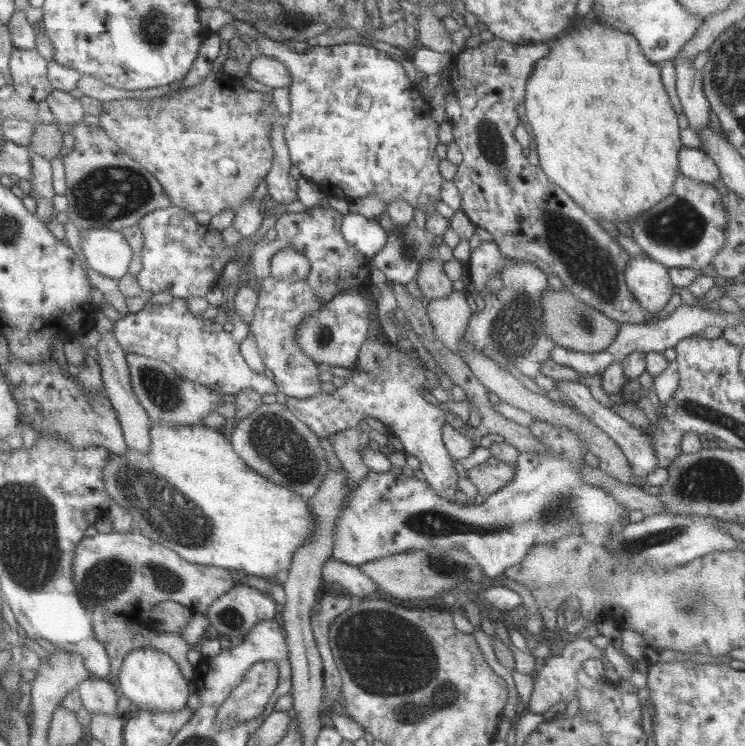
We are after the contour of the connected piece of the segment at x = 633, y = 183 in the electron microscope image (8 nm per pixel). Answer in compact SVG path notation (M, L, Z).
M594 20L587 26L577 25L553 38L553 42L549 45L549 51L543 58L535 62L533 71L527 79L523 103L525 112L522 119L528 127L530 136L536 142L535 152L538 156L538 166L547 175L549 181L565 191L573 199L573 202L577 203L587 215L590 215L590 218L597 222L600 219L605 219L612 224L614 221L629 224L630 220L636 221L636 216L643 210L651 210L653 205L669 196L673 191L673 181L679 173L678 152L682 145L679 142L680 129L677 125L677 113L673 111L673 107L669 103L665 88L663 88L661 79L659 79L659 73L658 65L645 58L645 55L639 49L639 45L637 45L637 39L633 35Z

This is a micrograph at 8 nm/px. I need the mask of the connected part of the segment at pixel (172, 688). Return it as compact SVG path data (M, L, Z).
M148 645L133 650L125 658L119 676L118 689L120 695L129 699L135 709L175 713L184 710L187 707L187 702L189 702L189 679L181 670L180 663L172 655Z

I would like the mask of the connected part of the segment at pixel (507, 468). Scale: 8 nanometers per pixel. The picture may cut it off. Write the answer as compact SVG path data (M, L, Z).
M489 456L465 470L465 476L475 485L478 494L487 498L511 482L515 466L515 463L507 464Z

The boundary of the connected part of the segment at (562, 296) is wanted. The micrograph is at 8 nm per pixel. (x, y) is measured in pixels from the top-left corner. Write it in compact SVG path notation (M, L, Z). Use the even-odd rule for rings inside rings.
M548 288L540 297L543 310L543 331L555 342L556 346L577 353L602 352L609 347L616 336L617 323L607 315L580 302L567 289L554 292Z

